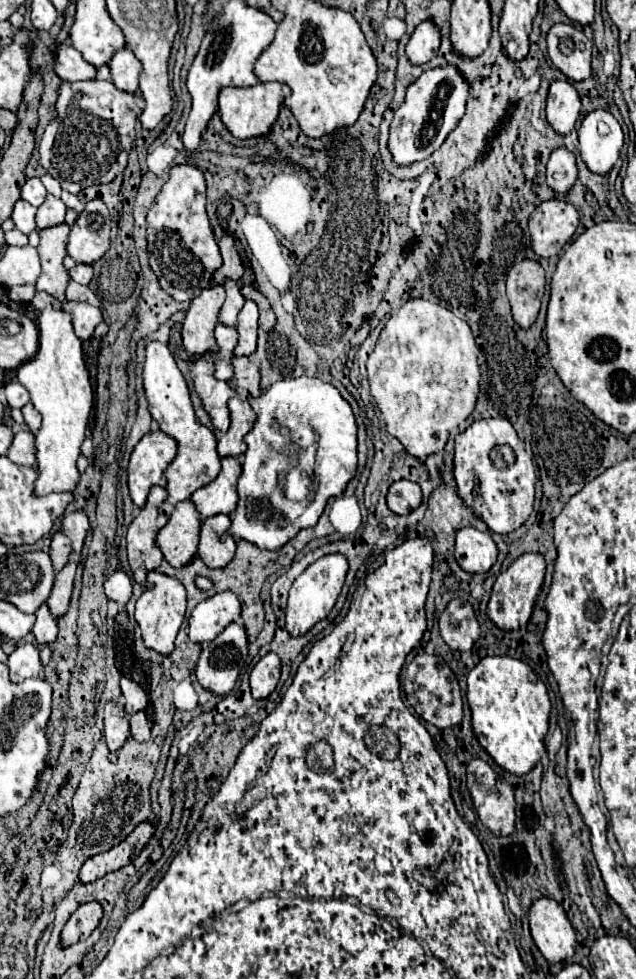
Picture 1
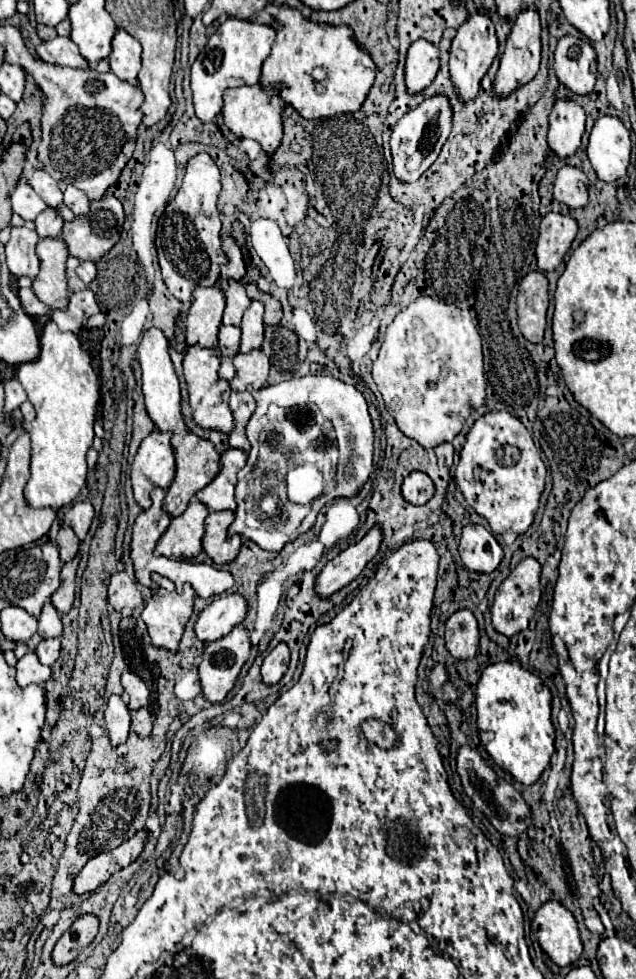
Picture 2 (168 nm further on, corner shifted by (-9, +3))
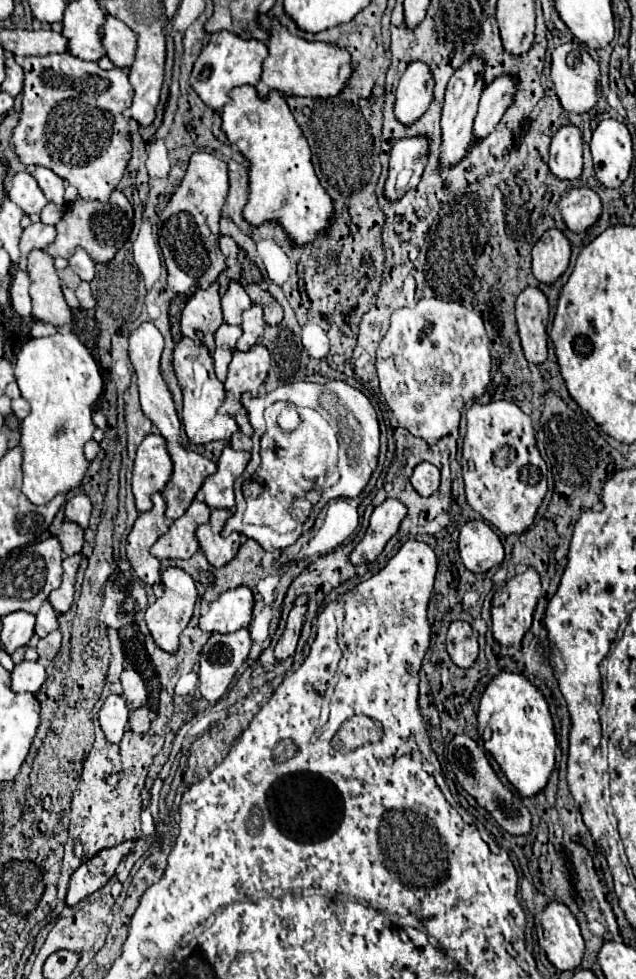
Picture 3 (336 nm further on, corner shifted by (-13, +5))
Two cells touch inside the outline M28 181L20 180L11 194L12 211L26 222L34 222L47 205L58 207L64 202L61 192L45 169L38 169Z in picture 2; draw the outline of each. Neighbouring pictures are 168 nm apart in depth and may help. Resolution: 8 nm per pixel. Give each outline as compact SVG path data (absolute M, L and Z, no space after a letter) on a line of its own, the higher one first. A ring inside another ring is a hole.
M38 169L34 172L31 179L28 180L28 184L37 192L37 195L41 197L43 202L54 207L63 204L64 193L59 189L58 181L55 181L45 169Z
M20 180L11 194L12 211L26 222L34 222L38 214L47 208L28 181Z

